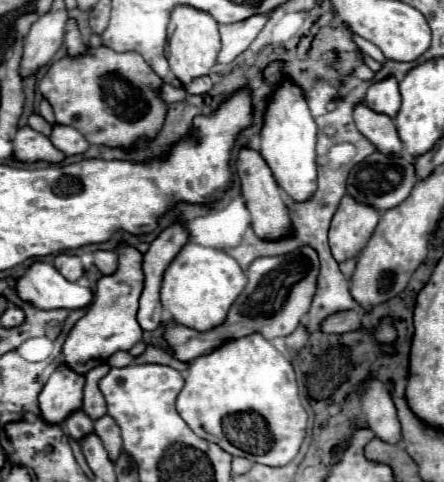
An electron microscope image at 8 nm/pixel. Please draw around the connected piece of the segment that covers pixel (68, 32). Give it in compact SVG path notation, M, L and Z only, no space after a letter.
M73 17L67 19L67 27L65 27L65 47L67 47L67 53L69 55L81 55L87 45L83 45L81 41L81 35L79 35L79 29L77 29L77 21Z

